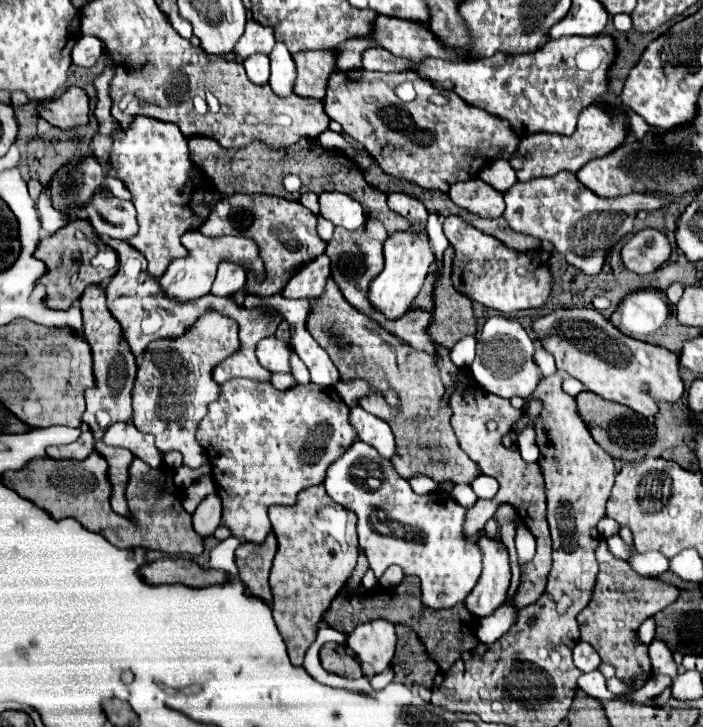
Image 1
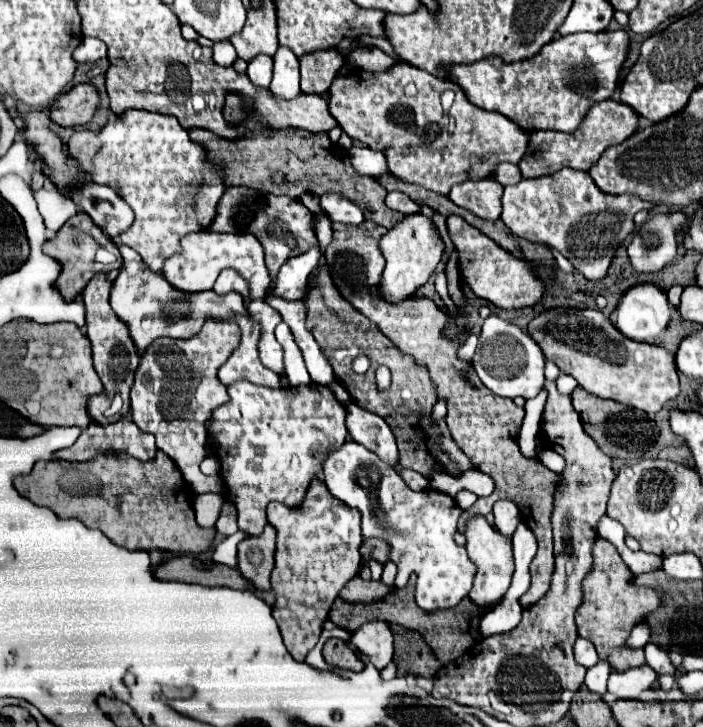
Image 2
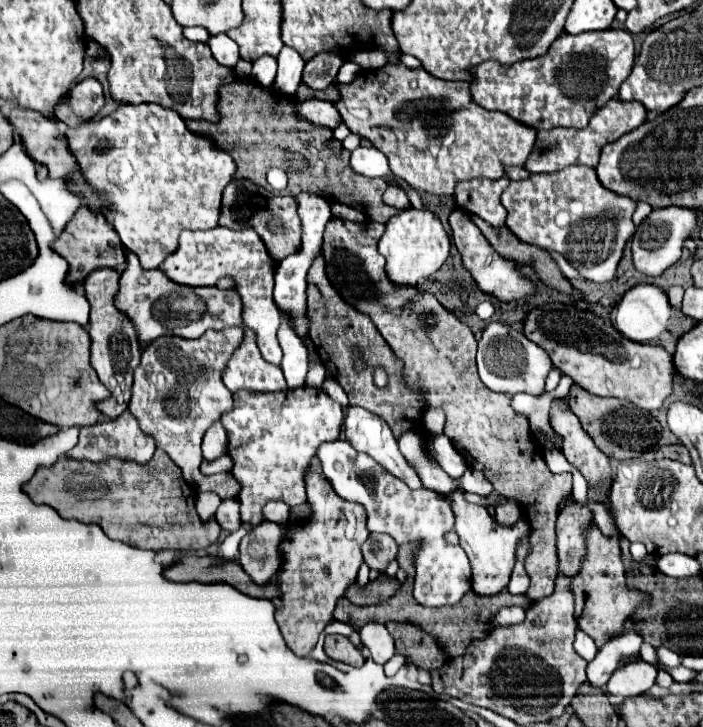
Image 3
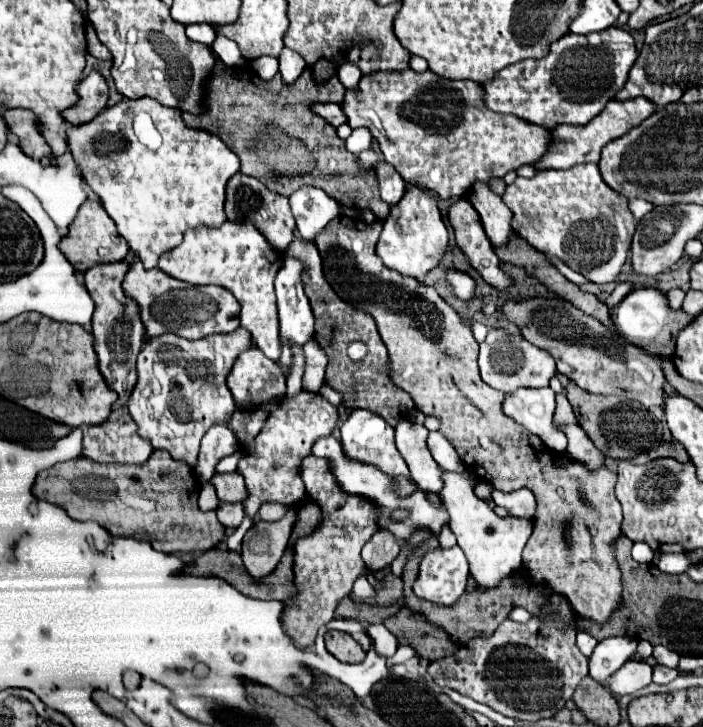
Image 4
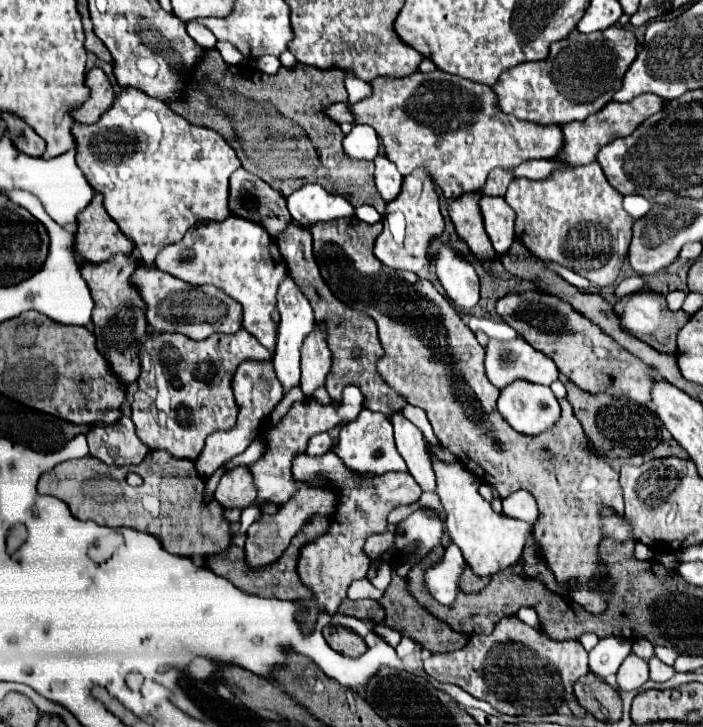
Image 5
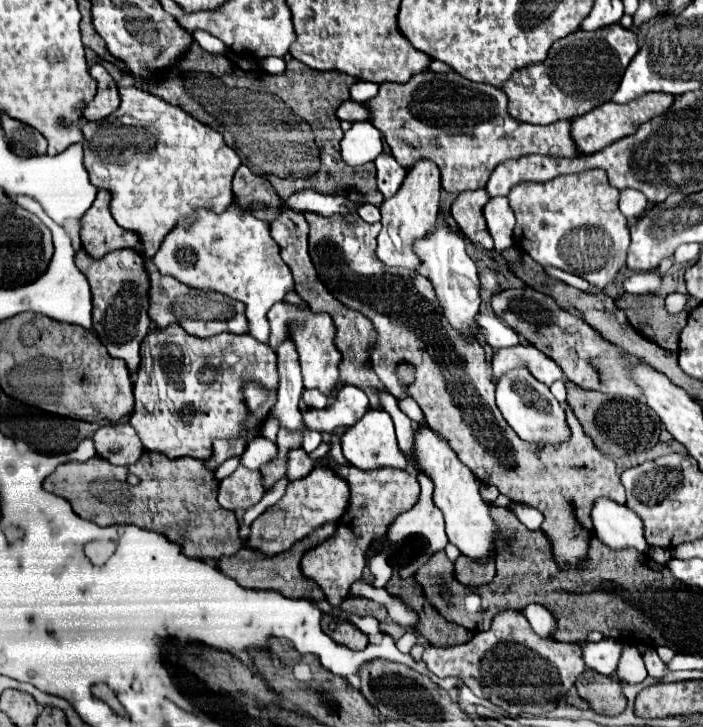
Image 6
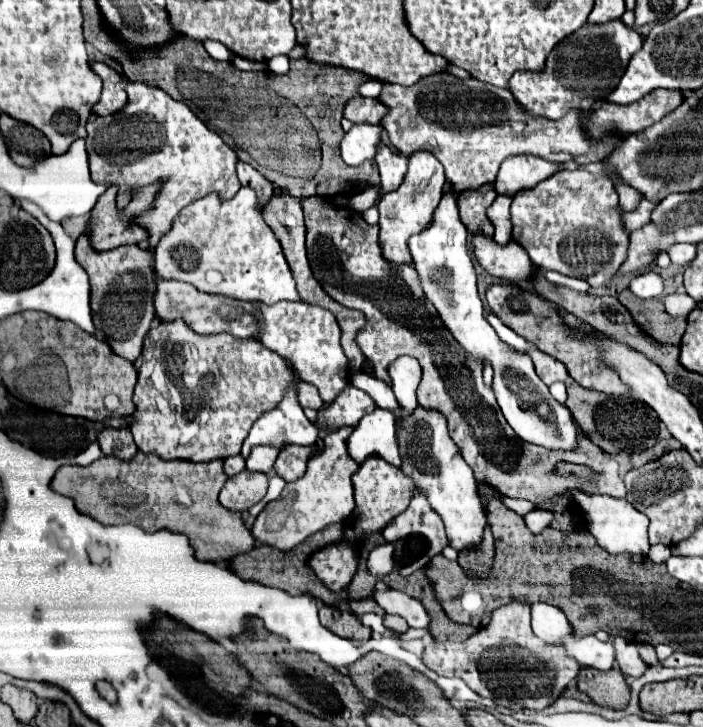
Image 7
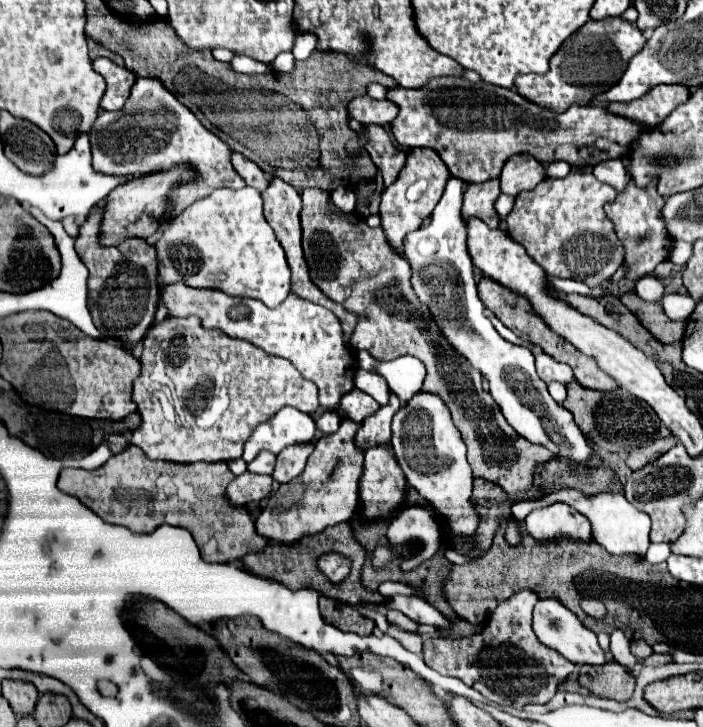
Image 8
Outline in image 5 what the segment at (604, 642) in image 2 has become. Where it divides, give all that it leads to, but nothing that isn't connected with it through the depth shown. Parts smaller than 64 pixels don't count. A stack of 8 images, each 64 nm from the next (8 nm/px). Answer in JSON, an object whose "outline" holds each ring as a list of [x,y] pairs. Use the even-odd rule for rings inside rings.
{"outline":[[[338,218],[326,224],[314,224],[314,256],[320,266],[320,274],[324,282],[330,286],[334,296],[348,304],[354,310],[366,312],[378,324],[380,344],[384,348],[384,356],[378,360],[378,374],[384,382],[406,398],[406,402],[422,408],[434,428],[436,438],[450,448],[450,452],[472,472],[480,482],[496,486],[500,496],[510,496],[520,488],[526,488],[538,504],[540,520],[538,530],[534,530],[534,538],[542,548],[544,560],[550,564],[550,570],[558,578],[558,582],[566,584],[574,592],[574,600],[582,604],[586,610],[600,614],[606,608],[600,592],[594,588],[596,576],[602,572],[598,566],[598,542],[604,538],[598,522],[598,510],[602,506],[612,506],[618,514],[624,514],[624,496],[618,482],[618,472],[612,470],[608,460],[596,452],[590,452],[586,444],[586,434],[574,416],[573,408],[566,398],[558,399],[561,416],[556,424],[536,438],[520,436],[496,410],[496,398],[500,394],[490,380],[486,380],[484,368],[484,348],[478,344],[474,332],[462,322],[458,312],[450,306],[450,302],[434,288],[430,280],[422,280],[412,272],[386,268],[374,254],[374,242],[382,232],[382,222],[366,224],[352,218]]]}

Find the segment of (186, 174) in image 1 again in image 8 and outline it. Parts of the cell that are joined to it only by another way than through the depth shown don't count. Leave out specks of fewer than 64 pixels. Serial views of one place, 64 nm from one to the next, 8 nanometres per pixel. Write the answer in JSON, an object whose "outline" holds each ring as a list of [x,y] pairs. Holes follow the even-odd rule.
{"outline":[[[136,78],[128,102],[122,110],[106,112],[100,110],[92,132],[92,164],[96,170],[106,174],[126,174],[144,176],[150,172],[172,168],[180,162],[190,162],[198,170],[198,178],[192,184],[180,184],[170,194],[170,204],[174,208],[168,212],[168,220],[188,208],[192,202],[210,196],[216,188],[244,188],[246,182],[230,164],[230,148],[210,130],[206,130],[200,120],[178,102],[170,90],[154,78]]]}

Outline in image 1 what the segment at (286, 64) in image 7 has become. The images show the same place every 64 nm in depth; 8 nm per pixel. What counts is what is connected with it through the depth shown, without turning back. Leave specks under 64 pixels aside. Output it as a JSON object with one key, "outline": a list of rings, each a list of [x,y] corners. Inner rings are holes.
{"outline":[[[254,54],[248,60],[244,60],[244,68],[248,78],[254,84],[268,84],[270,78],[270,58],[266,54]]]}

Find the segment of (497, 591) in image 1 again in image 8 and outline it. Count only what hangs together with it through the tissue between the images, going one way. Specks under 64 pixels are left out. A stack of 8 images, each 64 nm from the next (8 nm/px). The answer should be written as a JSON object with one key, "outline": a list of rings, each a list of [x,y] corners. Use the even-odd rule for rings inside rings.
{"outline":[[[420,390],[392,418],[392,448],[408,484],[450,520],[454,534],[472,536],[478,526],[478,514],[470,500],[472,470],[466,460],[466,444],[452,422],[444,400],[434,392]]]}

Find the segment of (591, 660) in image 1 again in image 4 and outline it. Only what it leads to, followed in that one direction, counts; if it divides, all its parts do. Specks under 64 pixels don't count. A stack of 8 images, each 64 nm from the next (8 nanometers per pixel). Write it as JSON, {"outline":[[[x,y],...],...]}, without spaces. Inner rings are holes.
{"outline":[[[578,632],[576,644],[578,644],[578,648],[582,650],[582,654],[584,654],[584,656],[590,656],[590,654],[592,654],[592,650],[594,650],[594,646],[598,644],[598,640],[596,640],[594,636],[590,636],[588,632]]]}

